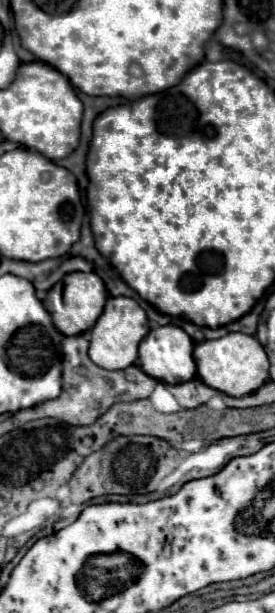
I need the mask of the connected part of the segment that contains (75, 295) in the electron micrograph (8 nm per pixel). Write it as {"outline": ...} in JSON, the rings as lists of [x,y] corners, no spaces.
{"outline":[[[72,272],[72,274],[66,274],[60,282],[51,288],[45,299],[45,306],[51,314],[56,328],[62,334],[76,336],[76,334],[90,330],[96,324],[96,320],[100,318],[100,314],[104,310],[106,298],[108,298],[108,292],[106,292],[106,286],[98,274]]]}

